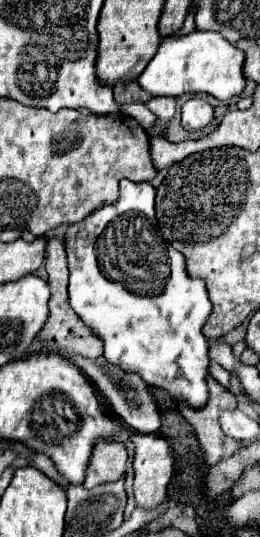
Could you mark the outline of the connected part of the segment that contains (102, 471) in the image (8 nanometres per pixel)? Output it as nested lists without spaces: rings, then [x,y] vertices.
[[[116,440],[98,442],[82,486],[86,486],[90,490],[94,486],[120,480],[126,472],[126,460],[128,460],[128,454],[126,454],[124,444],[120,444]]]

